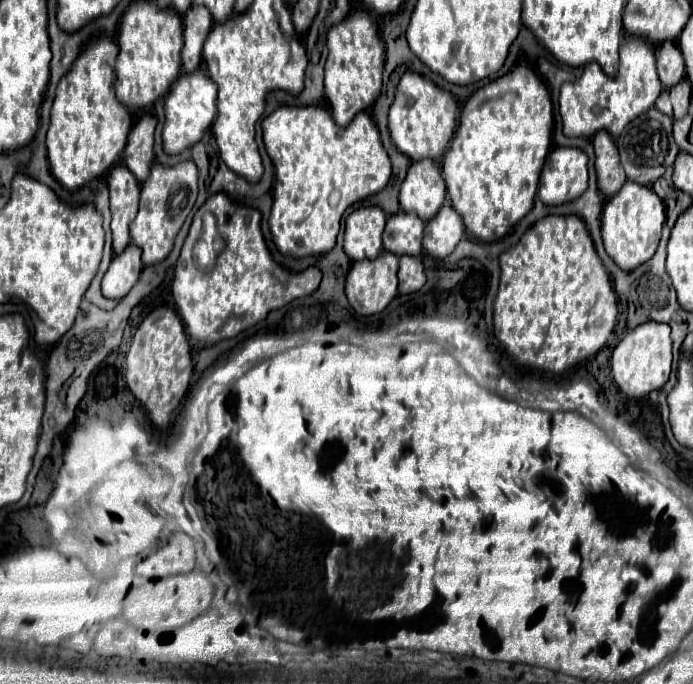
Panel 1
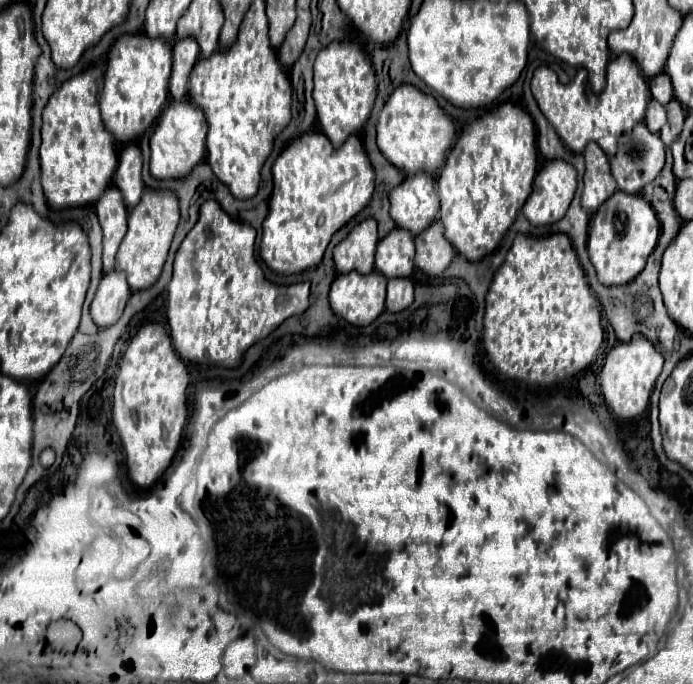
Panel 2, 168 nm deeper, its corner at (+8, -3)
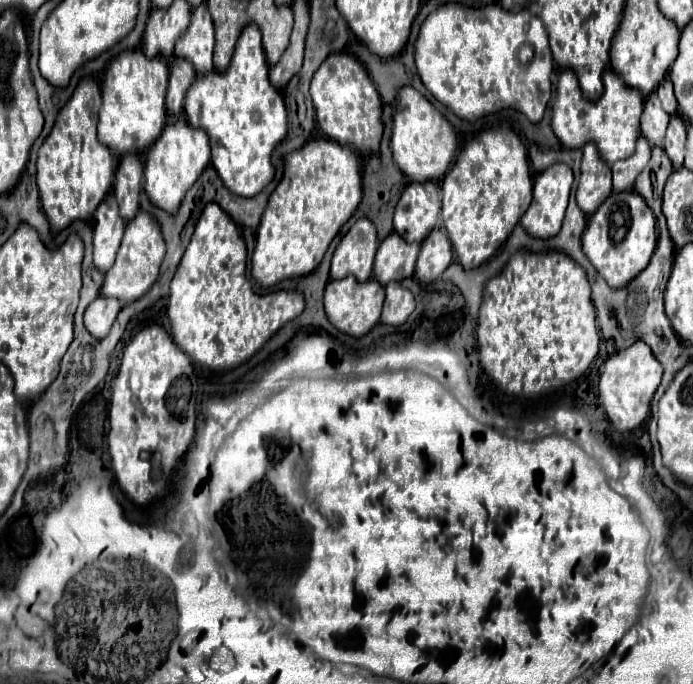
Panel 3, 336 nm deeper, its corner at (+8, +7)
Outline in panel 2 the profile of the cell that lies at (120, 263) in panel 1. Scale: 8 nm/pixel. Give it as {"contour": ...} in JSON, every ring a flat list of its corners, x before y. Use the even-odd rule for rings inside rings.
{"contour":[[113,270,109,274,103,274,103,280,97,288,97,294,91,302,93,322,99,328,113,326,121,318,129,296,131,296,131,290,129,290,127,280,121,272]]}

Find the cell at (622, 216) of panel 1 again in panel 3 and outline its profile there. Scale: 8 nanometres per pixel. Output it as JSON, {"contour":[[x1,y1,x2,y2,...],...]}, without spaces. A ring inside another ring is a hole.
{"contour":[[633,190,611,192,593,216,589,216,587,230,583,232,583,252,611,288,623,288,641,270,645,270,655,244,657,220,647,202]]}

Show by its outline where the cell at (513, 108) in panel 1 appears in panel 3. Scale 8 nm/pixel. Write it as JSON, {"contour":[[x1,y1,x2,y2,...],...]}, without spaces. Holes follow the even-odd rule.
{"contour":[[493,126,467,140,457,162,445,174,441,192,441,220,457,262,467,270,481,266,507,240,531,202,529,156,519,134,509,126]]}

